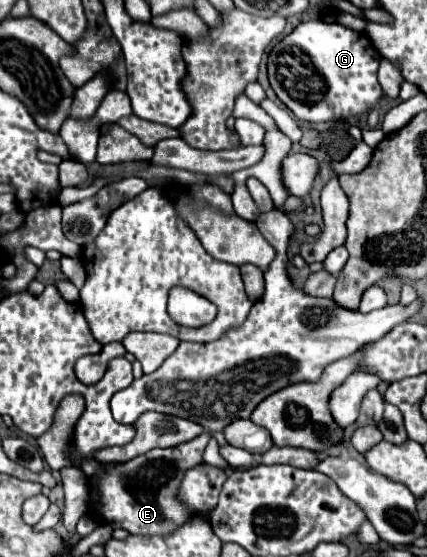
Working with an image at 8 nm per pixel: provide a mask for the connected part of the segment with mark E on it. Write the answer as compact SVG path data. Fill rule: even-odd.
M201 433L187 443L169 449L153 449L127 463L113 465L111 469L101 469L101 463L97 463L95 459L81 461L79 467L97 485L101 517L113 529L125 529L131 535L169 535L179 529L187 519L191 519L191 513L175 499L175 493L181 485L185 469L203 463L201 455L209 439L209 433Z

